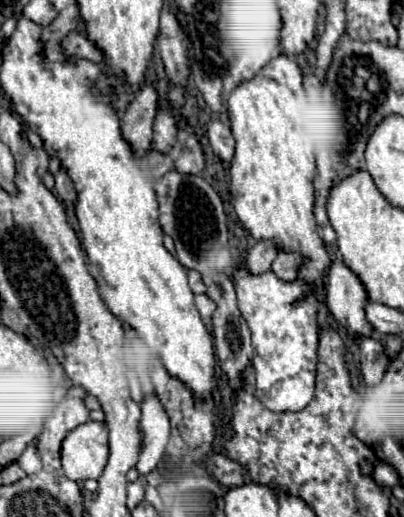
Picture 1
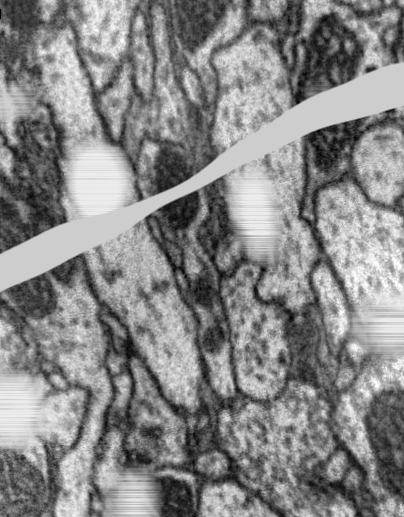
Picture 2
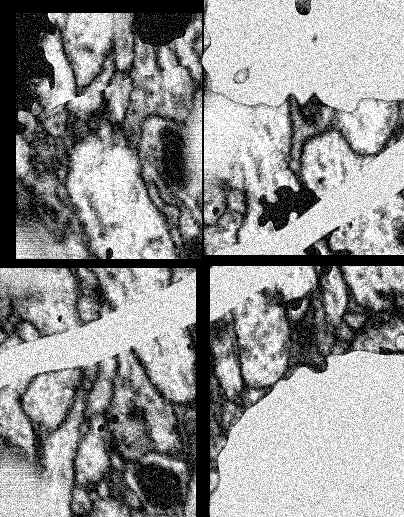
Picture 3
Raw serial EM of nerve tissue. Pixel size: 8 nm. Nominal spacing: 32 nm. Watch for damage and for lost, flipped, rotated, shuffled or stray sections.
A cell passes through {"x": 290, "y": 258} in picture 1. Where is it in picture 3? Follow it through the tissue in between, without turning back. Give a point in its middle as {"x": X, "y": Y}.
{"x": 237, "y": 199}

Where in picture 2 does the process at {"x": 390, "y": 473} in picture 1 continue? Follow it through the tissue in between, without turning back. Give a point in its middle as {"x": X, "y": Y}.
{"x": 353, "y": 482}

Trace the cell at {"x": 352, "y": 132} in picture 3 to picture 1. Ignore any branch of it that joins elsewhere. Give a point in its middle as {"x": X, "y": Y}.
{"x": 395, "y": 156}

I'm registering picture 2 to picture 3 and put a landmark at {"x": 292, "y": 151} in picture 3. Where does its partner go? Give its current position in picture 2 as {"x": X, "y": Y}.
{"x": 307, "y": 200}

